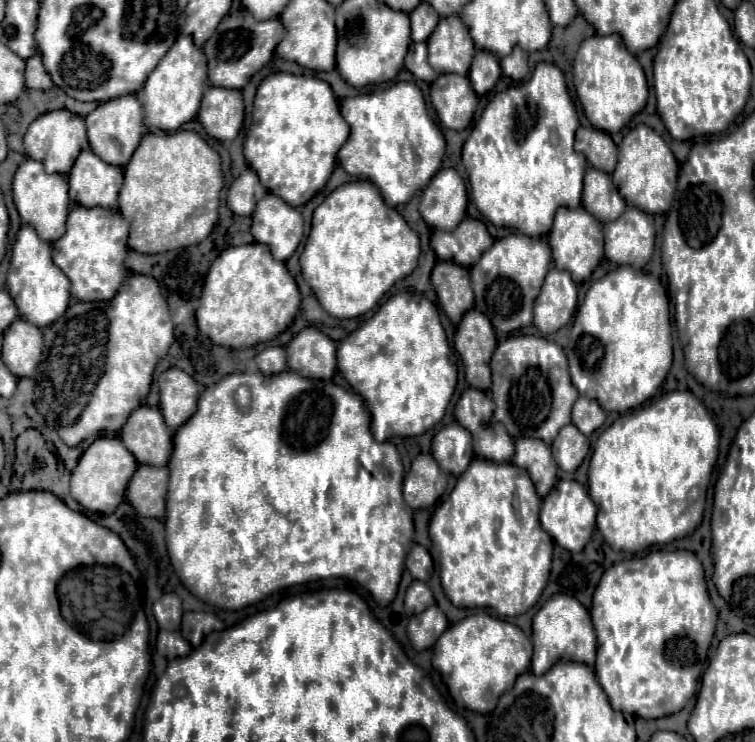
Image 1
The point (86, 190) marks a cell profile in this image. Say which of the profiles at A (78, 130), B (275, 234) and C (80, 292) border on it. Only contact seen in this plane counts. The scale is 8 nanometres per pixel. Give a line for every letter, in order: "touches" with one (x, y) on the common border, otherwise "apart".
A: touches (74, 160)
B: apart
C: touches (95, 207)

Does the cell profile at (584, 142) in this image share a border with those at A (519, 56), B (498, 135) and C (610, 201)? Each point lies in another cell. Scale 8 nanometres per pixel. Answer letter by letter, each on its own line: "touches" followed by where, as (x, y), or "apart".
A: apart
B: touches (575, 148)
C: touches (599, 169)

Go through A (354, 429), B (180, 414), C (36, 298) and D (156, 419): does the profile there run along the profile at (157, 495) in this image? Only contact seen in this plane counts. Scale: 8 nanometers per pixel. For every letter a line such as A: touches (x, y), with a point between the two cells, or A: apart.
A: touches (167, 492)
B: apart
C: apart
D: touches (152, 465)

